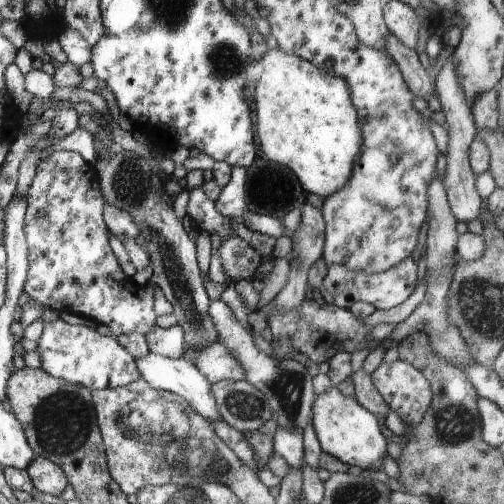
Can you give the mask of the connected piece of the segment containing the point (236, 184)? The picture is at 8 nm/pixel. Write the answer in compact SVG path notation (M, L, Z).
M233 167L231 181L221 188L215 200L217 209L225 214L240 220L249 210L245 198L245 184L248 172L242 167Z

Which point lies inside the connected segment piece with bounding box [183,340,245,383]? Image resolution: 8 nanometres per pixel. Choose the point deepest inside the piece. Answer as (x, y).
(216, 361)

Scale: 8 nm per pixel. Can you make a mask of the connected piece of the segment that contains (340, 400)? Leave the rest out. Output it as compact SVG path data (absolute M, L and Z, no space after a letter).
M332 385L328 391L324 392L324 394L316 396L312 405L311 425L314 427L318 442L320 443L321 449L324 453L331 454L334 458L347 464L349 467L358 466L358 468L362 468L362 470L372 469L374 466L381 466L382 468L382 461L386 458L386 438L382 436L382 428L380 428L380 424L378 424L378 418L376 418L376 415L371 413L369 409L358 404L358 401L354 399L353 396L346 397L342 395L334 385Z

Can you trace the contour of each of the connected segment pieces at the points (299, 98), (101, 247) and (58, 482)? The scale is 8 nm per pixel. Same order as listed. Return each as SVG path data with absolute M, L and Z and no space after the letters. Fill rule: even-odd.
M279 48L269 50L257 65L254 112L264 156L287 166L308 194L326 198L341 191L352 176L354 160L363 145L359 114L348 82Z
M54 151L47 159L41 159L37 164L37 171L29 186L27 209L25 212L25 239L28 245L29 267L23 291L37 304L44 304L58 312L67 311L93 320L97 325L108 326L110 334L118 338L127 333L148 334L156 324L154 304L154 286L149 282L140 288L132 278L122 272L122 266L114 252L110 250L108 242L108 228L102 218L105 210L104 193L100 192L100 177L95 165L88 161L81 153Z
M37 456L26 472L35 488L50 496L61 496L69 485L63 470L57 464L42 457Z

